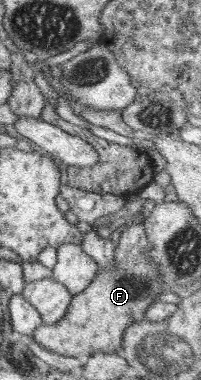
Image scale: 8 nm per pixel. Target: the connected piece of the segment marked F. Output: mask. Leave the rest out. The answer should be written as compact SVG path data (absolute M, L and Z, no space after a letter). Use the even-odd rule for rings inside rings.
M134 221L131 227L126 227L121 233L115 246L116 264L108 269L100 269L82 292L73 295L68 312L55 325L42 322L36 327L32 336L38 344L64 356L77 357L79 354L93 356L98 352L102 352L102 354L120 353L125 330L132 323L144 319L144 313L148 310L149 305L157 300L158 294L162 290L167 288L162 281L159 266L147 255L147 252L152 249L152 244L147 242L148 236L143 222Z

